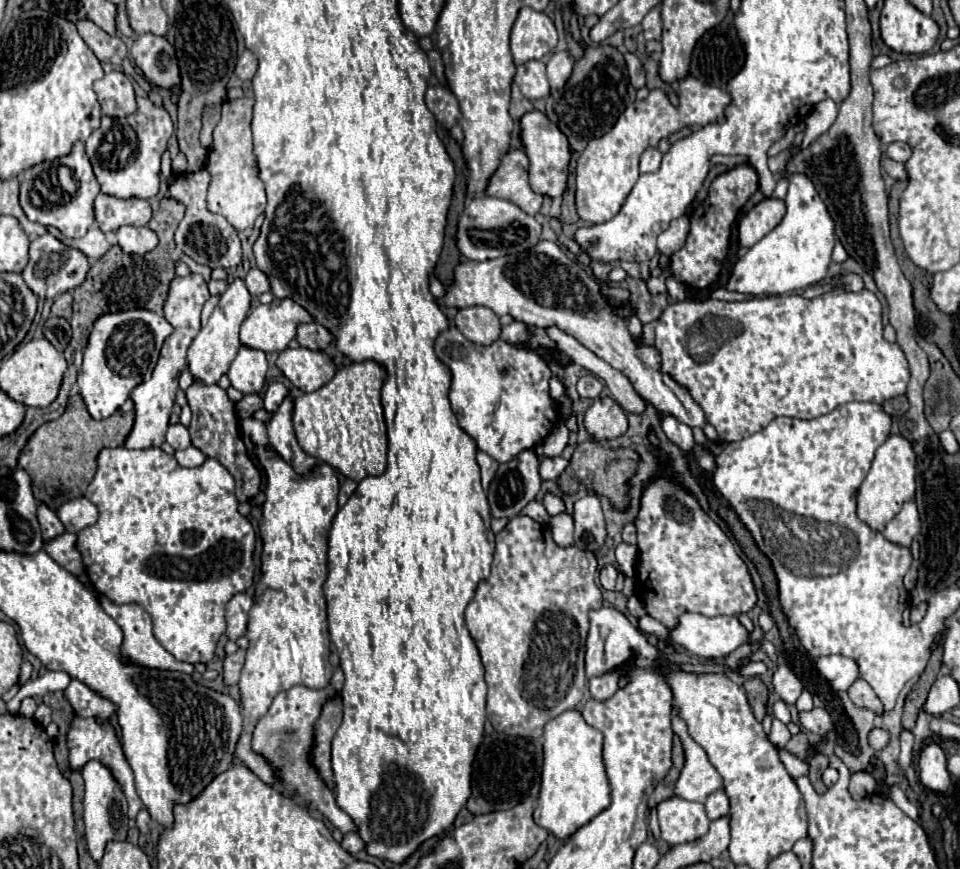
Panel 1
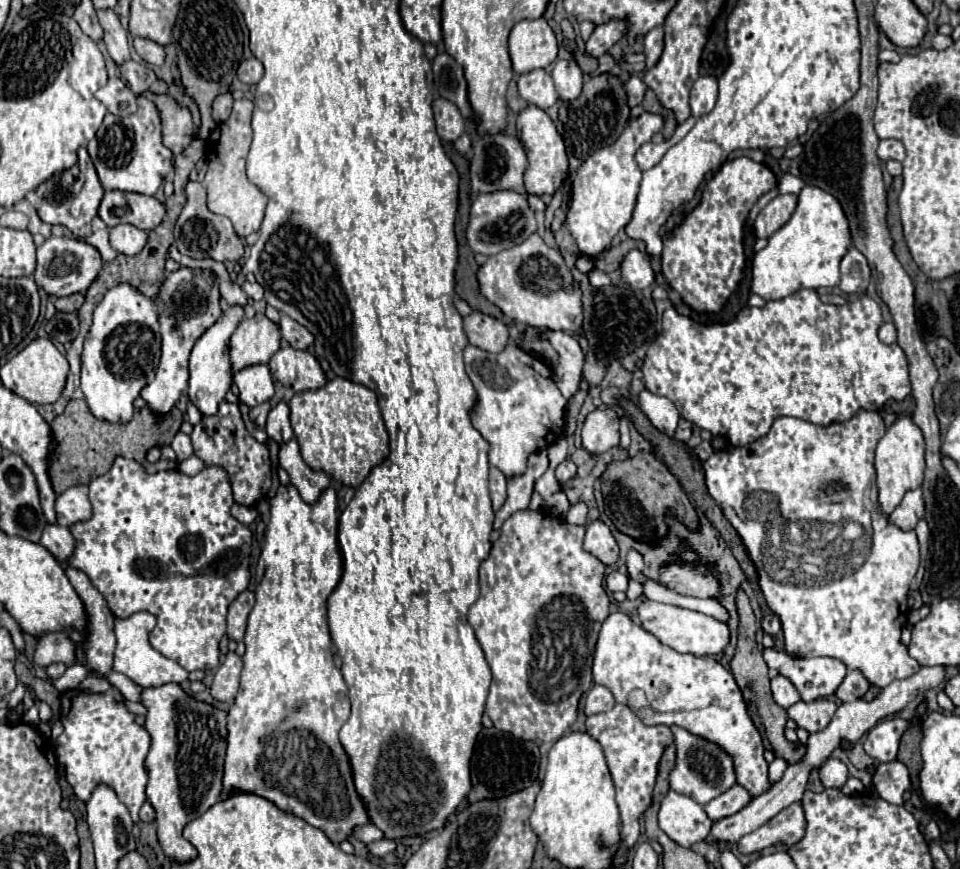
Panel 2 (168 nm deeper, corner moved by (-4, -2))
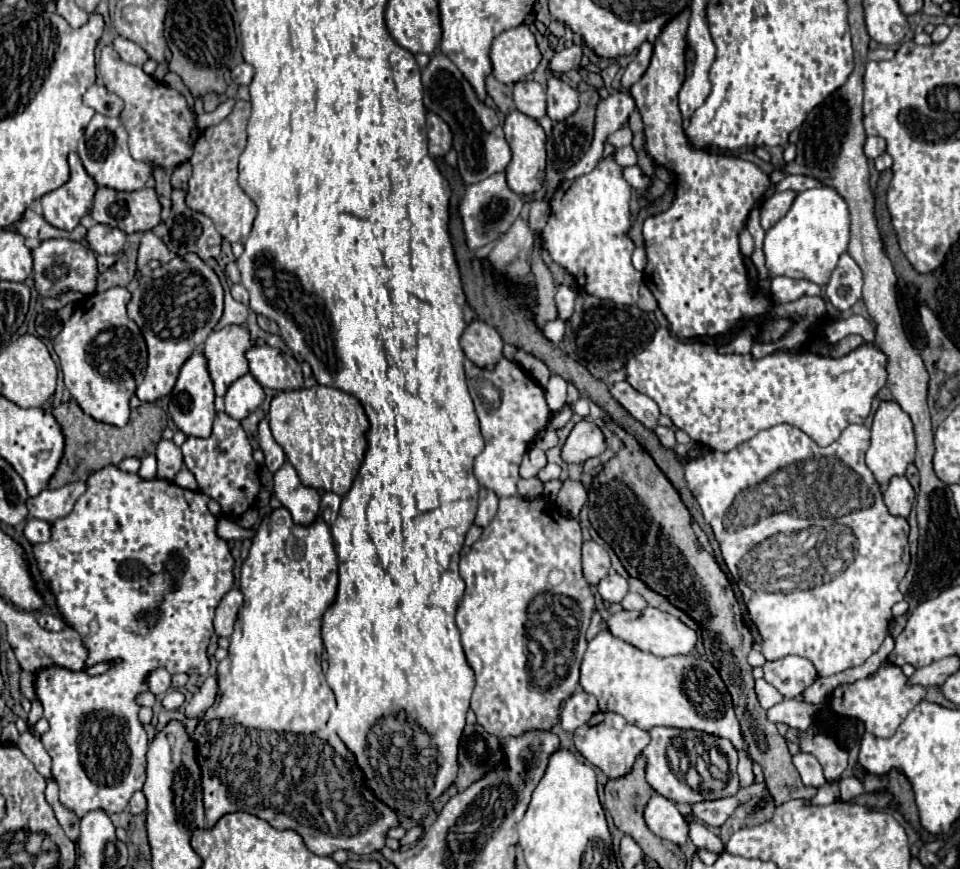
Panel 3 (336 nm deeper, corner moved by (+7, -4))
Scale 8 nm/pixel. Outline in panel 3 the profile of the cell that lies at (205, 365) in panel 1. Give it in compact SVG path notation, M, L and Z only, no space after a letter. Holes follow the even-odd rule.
M194 352L184 366L180 368L178 382L174 386L174 394L170 396L170 406L168 412L176 426L186 434L186 436L200 436L206 438L212 432L212 420L216 416L214 410L214 388L212 388L212 378L208 376L208 362L204 360L202 352Z

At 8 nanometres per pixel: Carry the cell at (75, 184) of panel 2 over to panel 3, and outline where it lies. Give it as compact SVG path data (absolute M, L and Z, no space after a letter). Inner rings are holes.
M76 152L68 156L68 162L70 180L40 198L44 220L62 230L74 230L78 226L80 218L90 212L96 192L96 182L86 174Z

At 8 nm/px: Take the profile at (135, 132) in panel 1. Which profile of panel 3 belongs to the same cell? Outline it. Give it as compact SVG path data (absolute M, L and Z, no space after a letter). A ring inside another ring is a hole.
M94 114L90 120L86 132L84 132L84 144L78 146L78 156L86 168L86 172L94 178L98 186L114 188L118 192L134 192L144 188L146 180L152 176L152 162L138 162L128 152L128 132L120 118L108 118L102 114Z

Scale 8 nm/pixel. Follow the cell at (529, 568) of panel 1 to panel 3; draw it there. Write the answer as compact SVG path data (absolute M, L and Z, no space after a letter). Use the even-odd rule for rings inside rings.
M510 496L510 498L500 498L500 508L494 520L484 528L482 536L470 552L460 560L460 576L466 582L466 592L460 602L460 608L456 612L456 626L462 634L462 648L468 658L468 664L472 666L476 674L476 688L472 694L472 710L478 718L478 724L488 732L498 738L508 738L508 736L522 736L524 732L530 730L552 730L552 726L558 724L560 716L560 706L564 700L572 696L572 692L578 686L578 676L580 676L580 662L586 652L586 630L590 626L590 616L596 608L594 604L594 594L590 590L590 584L584 580L582 568L580 568L580 546L582 546L582 534L580 534L580 524L574 518L564 518L556 504L546 502L546 500L526 500L520 496Z

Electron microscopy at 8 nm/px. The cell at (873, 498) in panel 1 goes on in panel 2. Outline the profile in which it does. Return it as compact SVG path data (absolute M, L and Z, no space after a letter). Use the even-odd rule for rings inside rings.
M899 414L897 420L887 428L885 436L879 440L875 450L875 468L877 468L877 486L879 486L879 504L885 514L891 514L901 502L907 490L919 488L925 472L925 440L921 428L913 422L911 414Z

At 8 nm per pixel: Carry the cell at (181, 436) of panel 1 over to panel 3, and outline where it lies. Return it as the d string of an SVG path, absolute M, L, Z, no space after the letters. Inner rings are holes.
M160 440L156 448L156 458L158 458L158 478L164 480L174 480L176 472L182 468L182 452L172 440Z

